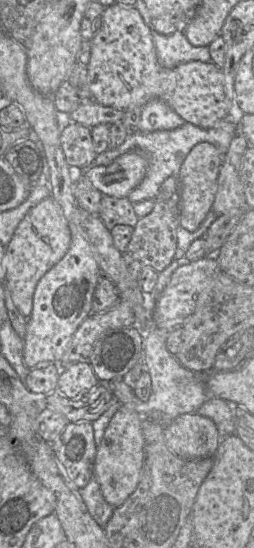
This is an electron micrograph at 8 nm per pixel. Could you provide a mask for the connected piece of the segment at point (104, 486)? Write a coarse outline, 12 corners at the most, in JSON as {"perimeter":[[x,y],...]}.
{"perimeter":[[121,405],[97,446],[94,477],[115,508],[144,467],[140,408]]}

